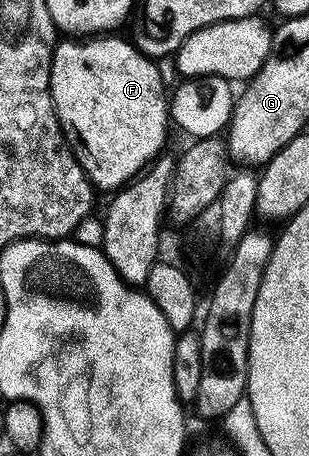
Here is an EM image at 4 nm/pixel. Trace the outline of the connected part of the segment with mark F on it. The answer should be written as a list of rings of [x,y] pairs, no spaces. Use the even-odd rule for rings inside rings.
[[[105,34],[88,40],[69,38],[60,41],[53,54],[51,76],[52,101],[55,102],[56,114],[61,129],[63,129],[65,137],[67,137],[69,144],[77,155],[77,159],[88,174],[89,180],[92,181],[94,187],[98,191],[103,190],[109,192],[109,194],[122,190],[131,184],[133,180],[138,179],[154,163],[154,160],[158,159],[166,151],[164,148],[167,144],[169,128],[171,129],[169,92],[165,90],[165,80],[158,68],[160,65],[154,59],[150,59],[140,52],[132,41],[128,39],[125,41],[119,37],[115,34]]]

